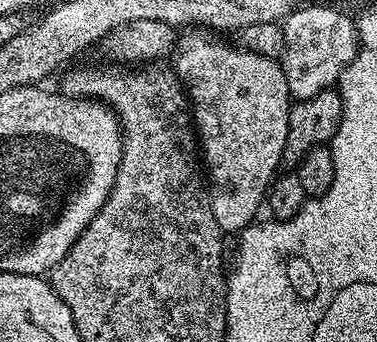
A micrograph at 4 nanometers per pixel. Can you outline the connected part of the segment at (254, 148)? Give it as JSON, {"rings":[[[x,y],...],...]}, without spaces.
{"rings":[[[209,33],[197,34],[201,35],[191,36],[189,44],[182,51],[180,48],[176,52],[175,74],[187,92],[191,115],[195,120],[195,131],[199,136],[199,147],[203,152],[204,162],[205,159],[209,162],[207,190],[211,213],[215,213],[215,225],[219,225],[223,233],[240,233],[258,218],[257,210],[260,207],[262,210],[269,194],[269,186],[277,178],[282,166],[291,106],[287,77],[276,59],[251,53],[240,45],[228,47],[225,43],[216,43]]]}

